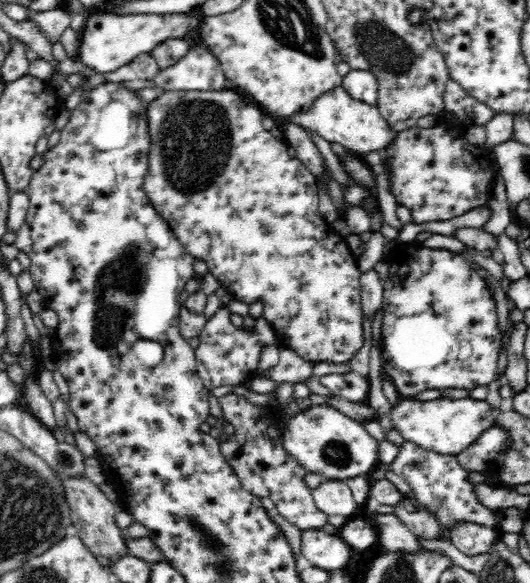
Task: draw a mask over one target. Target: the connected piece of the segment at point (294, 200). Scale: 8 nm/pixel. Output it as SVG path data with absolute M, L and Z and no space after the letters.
M233 87L211 91L159 91L158 96L147 103L147 106L145 116L150 150L143 191L155 211L167 221L186 250L196 259L206 262L208 272L220 281L231 298L248 305L262 302L263 318L275 329L282 346L294 350L303 360L314 364L321 362L346 364L364 342L360 284L363 272L358 268L356 258L351 254L343 237L334 234L331 225L320 214L320 195L315 176L298 157L290 156L288 147L276 141L270 131L262 125L262 120L266 116L261 110L262 107L246 102L240 94L234 92Z

